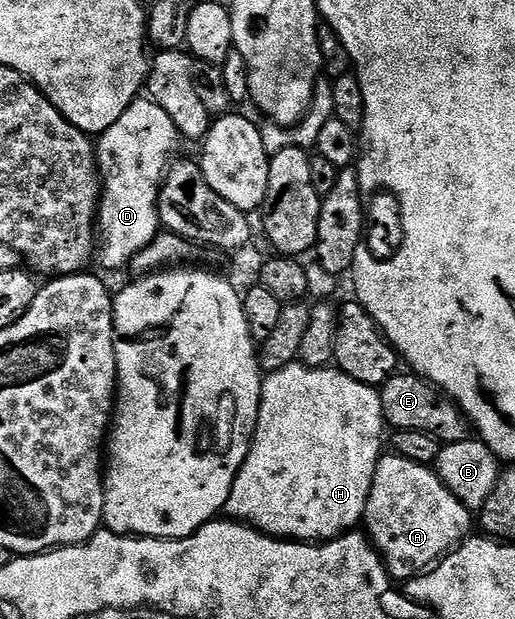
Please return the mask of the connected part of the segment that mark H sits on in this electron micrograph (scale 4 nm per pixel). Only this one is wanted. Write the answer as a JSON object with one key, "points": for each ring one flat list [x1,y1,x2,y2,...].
{"points":[[294,362,283,370,268,373,261,386,261,405,259,406,257,425,253,431,253,441,249,447,247,458,231,486,231,494,223,509,224,515,230,520,248,524,250,528,255,528,267,536,276,536,279,540,324,542,333,540,337,536,344,536,346,532,354,531,365,519,365,507,367,498,371,494,371,482,375,478,377,462,383,455,381,435,384,432,387,432,387,425,381,405,381,393,374,385,355,382,355,378,351,378,336,366,308,368,303,363]]}

